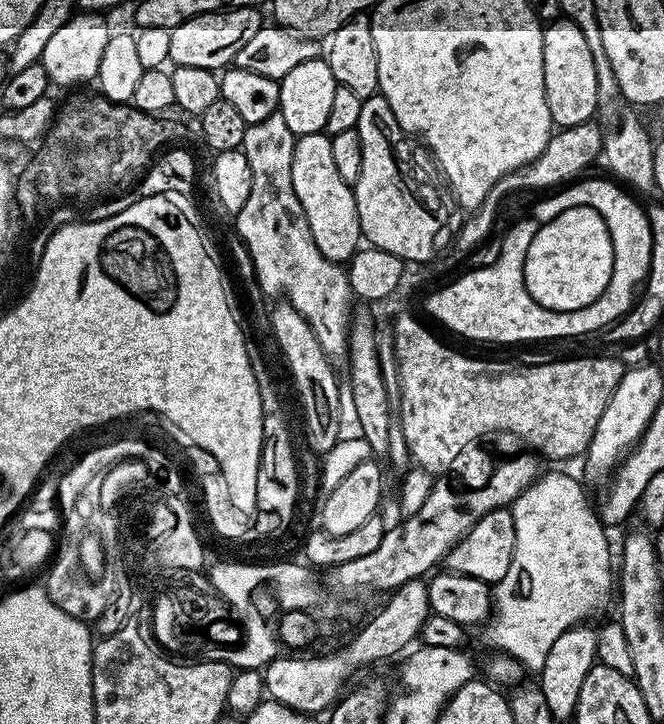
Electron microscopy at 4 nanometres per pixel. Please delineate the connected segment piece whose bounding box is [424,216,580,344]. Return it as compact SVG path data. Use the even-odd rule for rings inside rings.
M531 216L518 221L500 244L498 262L464 273L444 288L432 293L425 310L438 322L458 335L478 342L516 344L560 338L580 338L578 310L552 311L534 302L525 288L525 256L539 224Z

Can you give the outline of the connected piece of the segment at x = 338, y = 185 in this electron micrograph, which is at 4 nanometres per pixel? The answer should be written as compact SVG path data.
M315 132L299 137L294 146L294 166L292 167L294 194L302 202L314 246L326 259L343 265L352 259L362 244L360 219L353 185L345 182L342 174L334 166L334 157L330 150L330 139L324 132Z

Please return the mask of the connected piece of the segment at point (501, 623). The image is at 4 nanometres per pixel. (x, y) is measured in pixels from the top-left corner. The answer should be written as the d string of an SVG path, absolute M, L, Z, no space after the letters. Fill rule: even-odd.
M545 471L540 479L510 506L514 518L514 554L506 578L494 585L494 607L482 631L492 650L512 656L529 673L538 674L550 654L550 646L562 638L566 630L577 627L614 588L614 552L608 549L605 525L595 511L588 509L584 488L564 472Z

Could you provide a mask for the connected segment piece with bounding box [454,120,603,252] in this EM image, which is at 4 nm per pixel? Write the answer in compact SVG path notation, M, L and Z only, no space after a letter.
M591 120L586 123L580 123L578 126L559 129L553 133L548 140L546 150L536 160L525 167L520 167L508 175L504 175L498 183L491 188L490 194L480 204L479 208L465 223L459 225L457 234L454 238L454 246L460 251L466 252L478 245L488 234L494 214L498 208L500 200L508 193L514 192L520 188L549 188L557 187L578 175L584 168L588 167L595 159L603 153L603 136L600 125L597 121Z

